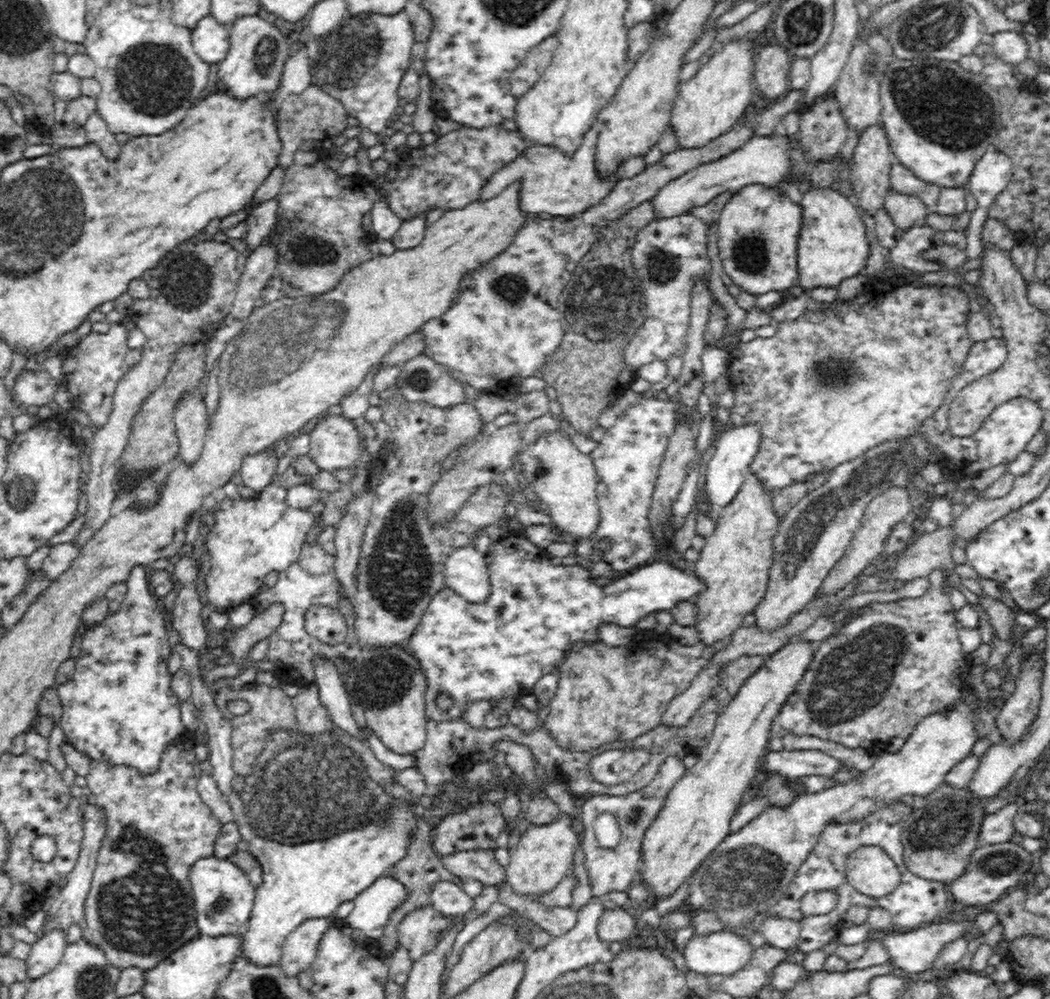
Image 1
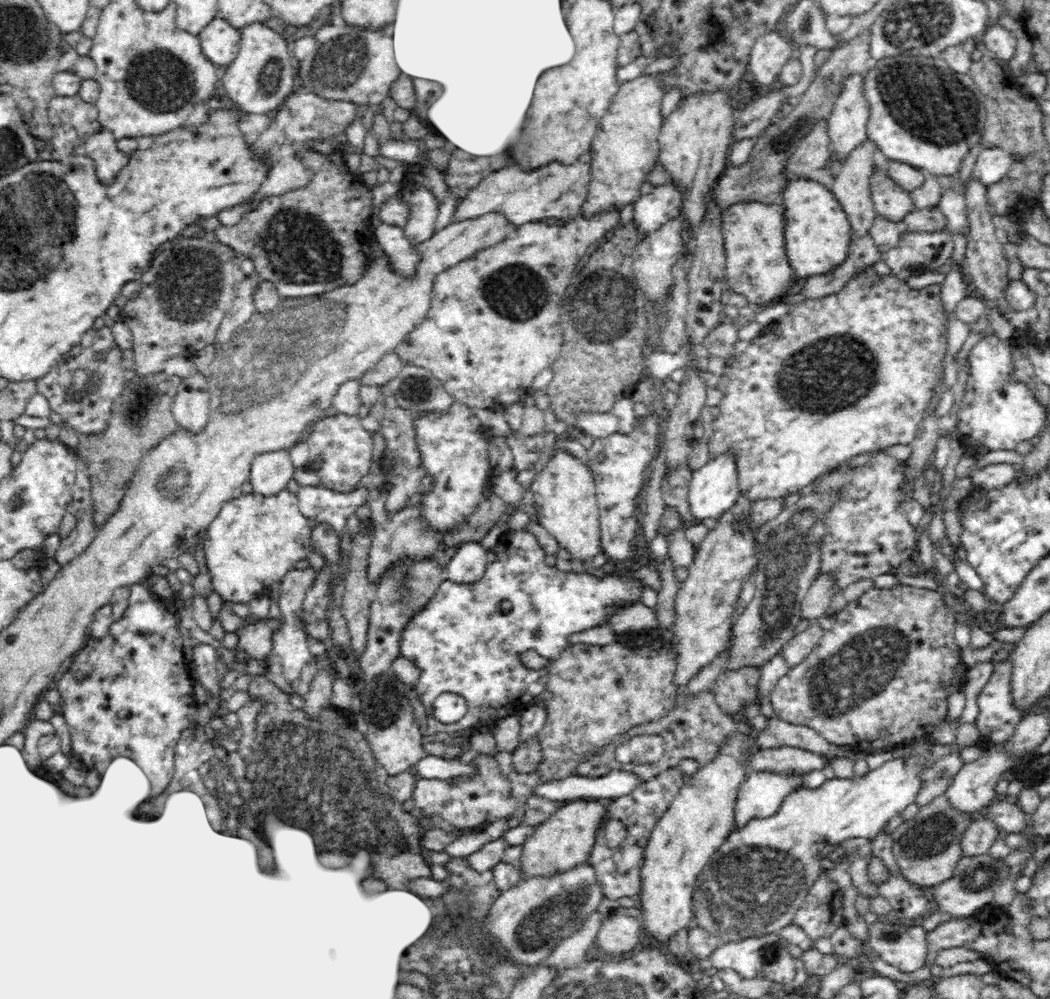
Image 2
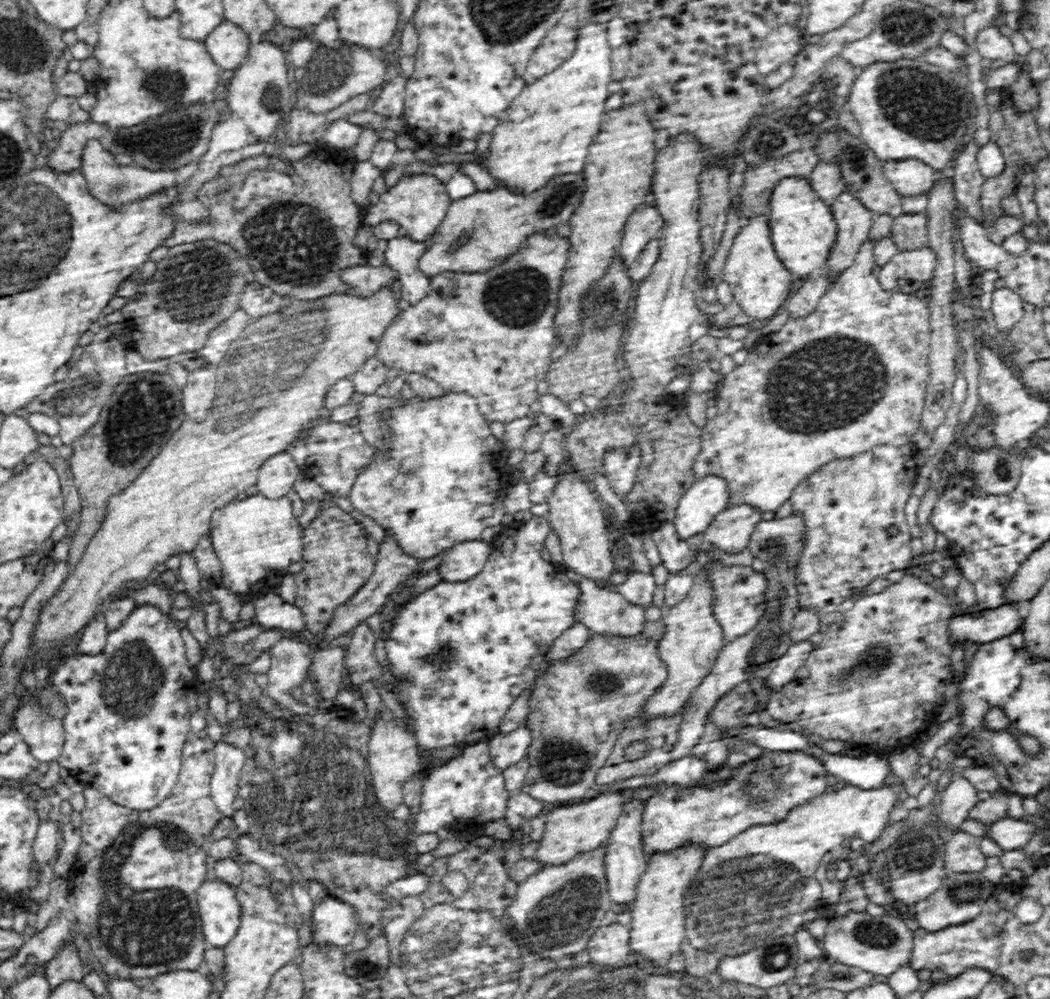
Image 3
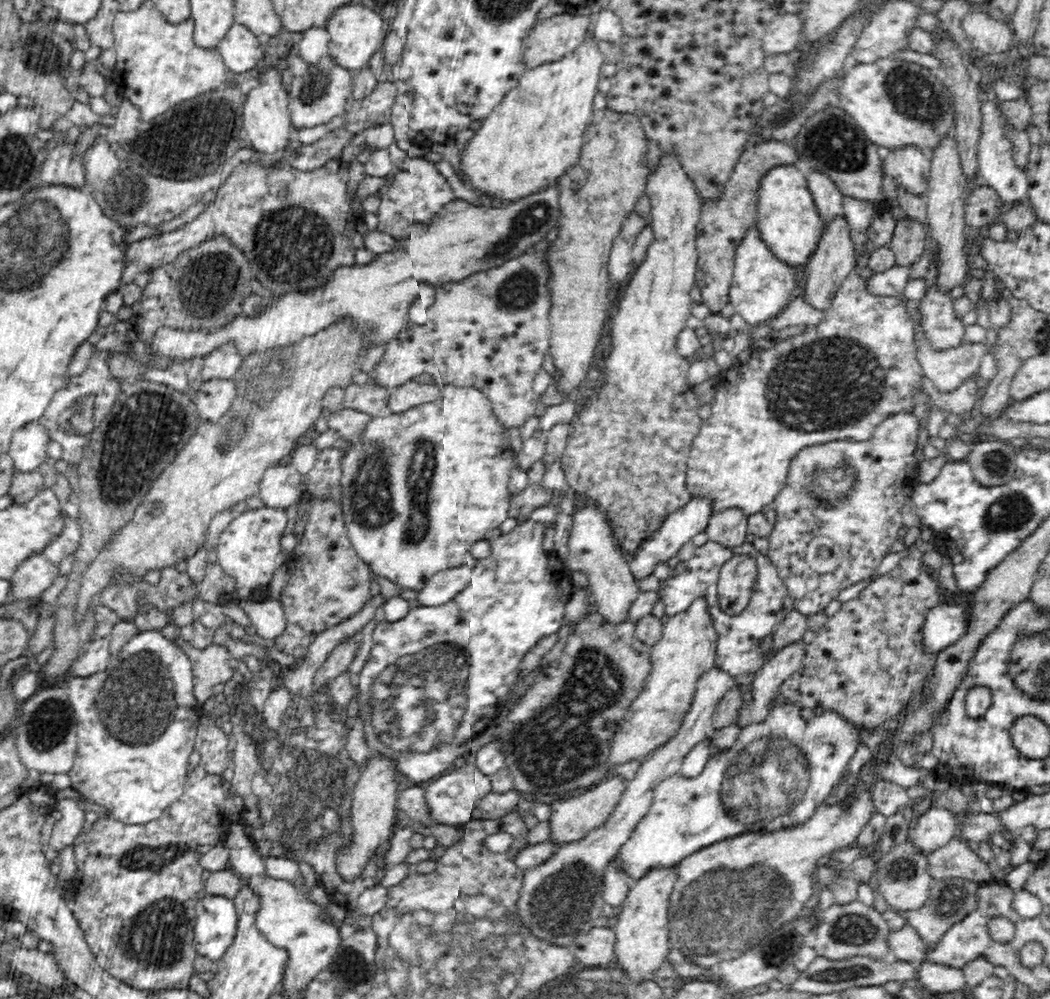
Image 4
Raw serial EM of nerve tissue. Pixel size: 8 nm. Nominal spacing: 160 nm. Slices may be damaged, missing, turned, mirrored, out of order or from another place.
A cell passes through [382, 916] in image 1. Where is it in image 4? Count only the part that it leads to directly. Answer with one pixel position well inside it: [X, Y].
[306, 930]

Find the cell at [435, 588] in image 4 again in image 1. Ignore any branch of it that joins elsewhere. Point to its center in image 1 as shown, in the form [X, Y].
[466, 569]

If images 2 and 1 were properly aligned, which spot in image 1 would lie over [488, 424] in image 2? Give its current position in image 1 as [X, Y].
[488, 422]

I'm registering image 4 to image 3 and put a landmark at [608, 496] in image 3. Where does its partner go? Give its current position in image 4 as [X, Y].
[612, 491]

